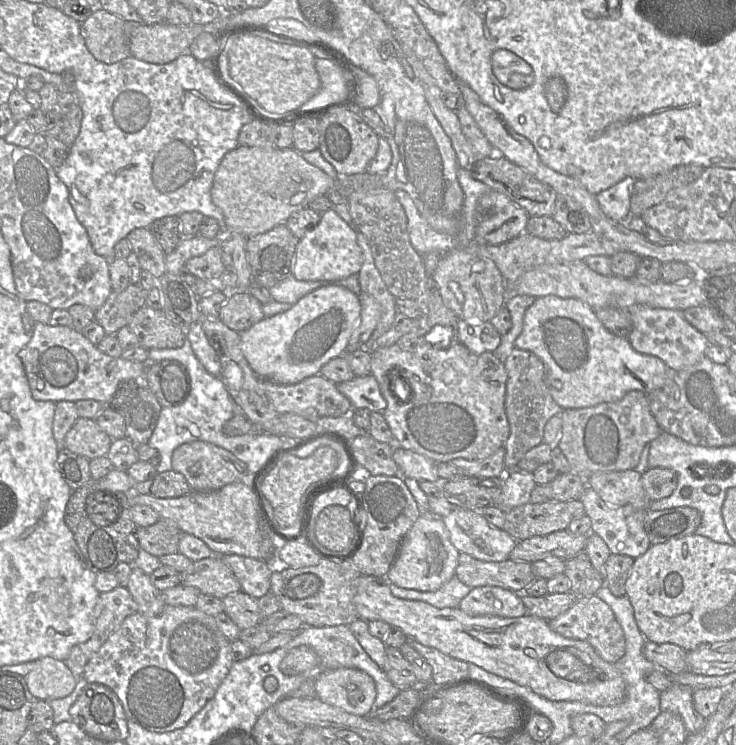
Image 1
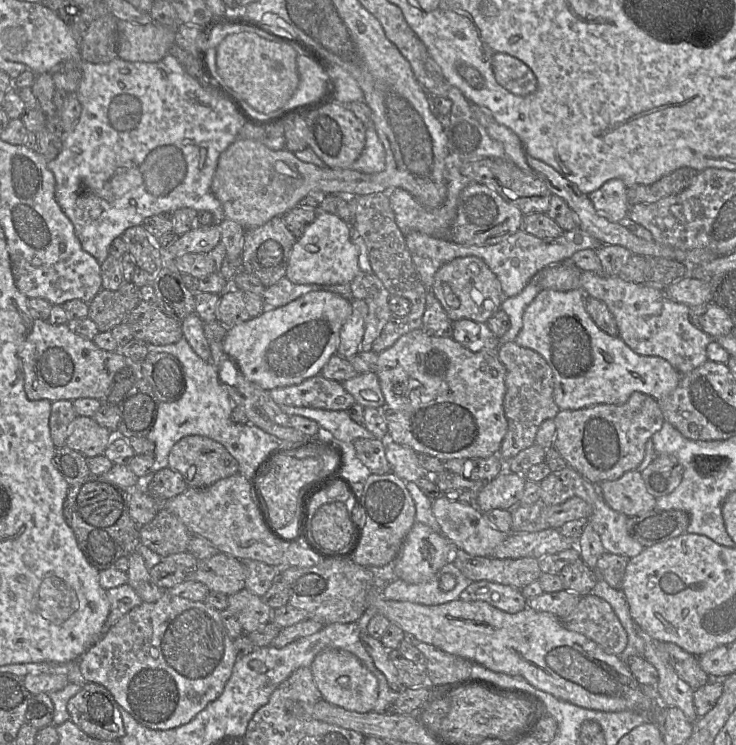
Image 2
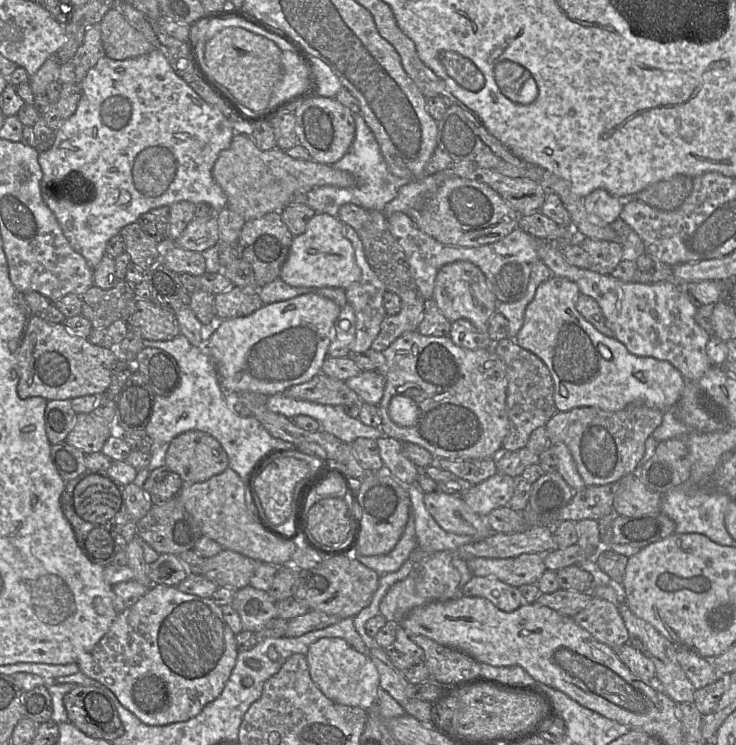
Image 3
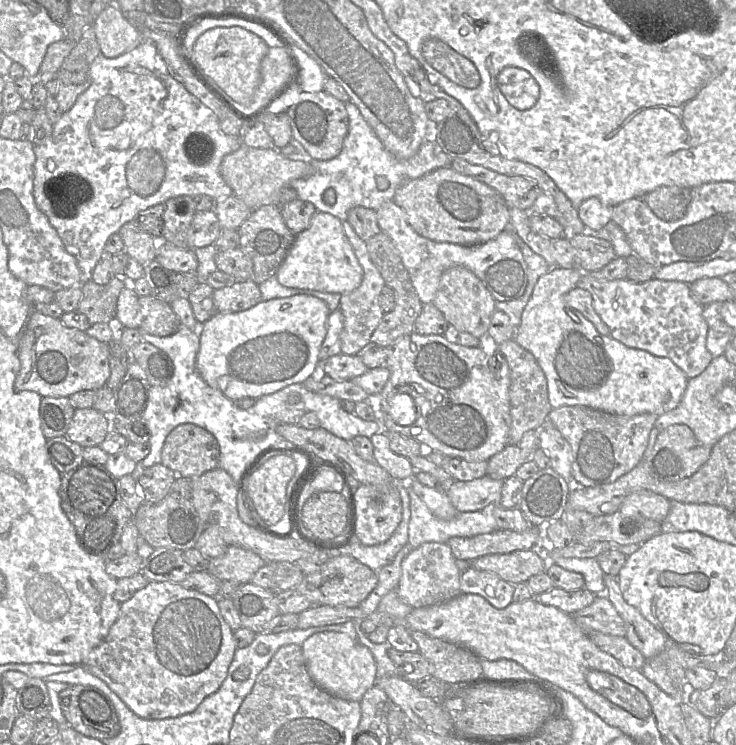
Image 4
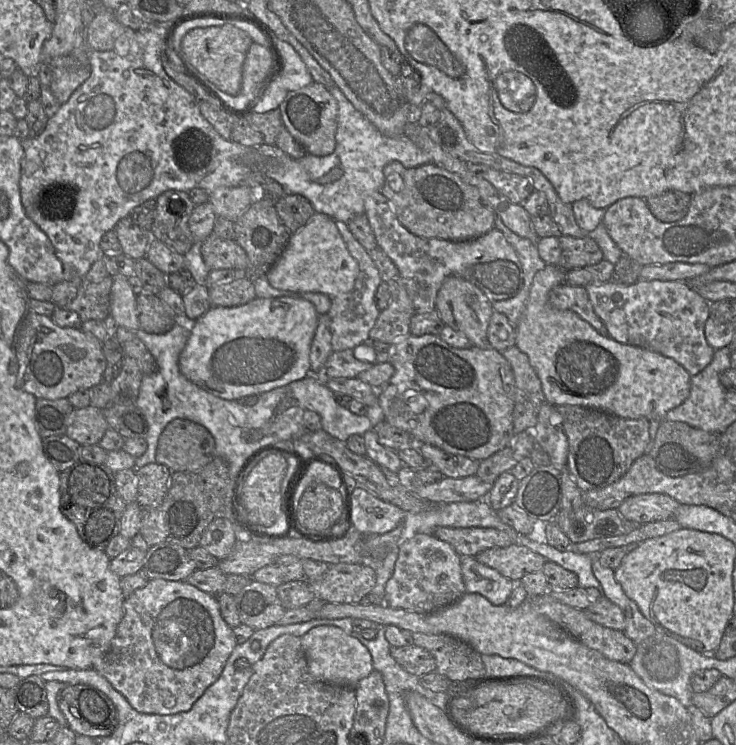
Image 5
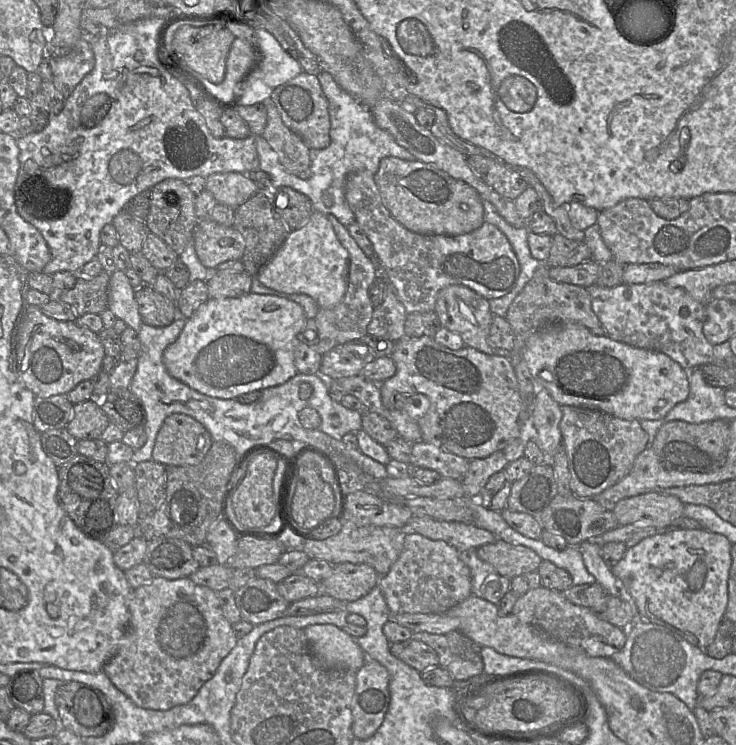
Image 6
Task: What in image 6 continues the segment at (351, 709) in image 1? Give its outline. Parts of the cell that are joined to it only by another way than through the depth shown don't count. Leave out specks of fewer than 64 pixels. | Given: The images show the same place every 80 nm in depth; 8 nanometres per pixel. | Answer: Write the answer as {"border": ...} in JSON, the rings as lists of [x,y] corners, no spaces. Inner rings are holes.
{"border":[[[316,624],[304,629],[317,663],[325,669],[357,671],[366,657],[355,638],[333,624]]]}

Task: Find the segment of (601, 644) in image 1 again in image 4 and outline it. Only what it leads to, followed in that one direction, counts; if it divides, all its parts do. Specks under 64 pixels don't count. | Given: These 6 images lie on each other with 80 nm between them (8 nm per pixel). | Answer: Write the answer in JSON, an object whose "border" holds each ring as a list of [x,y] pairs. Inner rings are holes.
{"border":[[[601,594],[587,607],[573,615],[576,624],[581,628],[590,628],[604,634],[626,637],[626,624],[609,601]]]}

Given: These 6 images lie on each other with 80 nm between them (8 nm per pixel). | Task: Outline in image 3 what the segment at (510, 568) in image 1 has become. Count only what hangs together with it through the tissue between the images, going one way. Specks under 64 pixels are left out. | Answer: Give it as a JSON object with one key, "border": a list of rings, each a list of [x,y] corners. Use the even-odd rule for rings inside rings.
{"border":[[[524,553],[511,558],[466,558],[473,576],[495,577],[505,584],[520,587],[536,584],[546,571],[543,554]]]}

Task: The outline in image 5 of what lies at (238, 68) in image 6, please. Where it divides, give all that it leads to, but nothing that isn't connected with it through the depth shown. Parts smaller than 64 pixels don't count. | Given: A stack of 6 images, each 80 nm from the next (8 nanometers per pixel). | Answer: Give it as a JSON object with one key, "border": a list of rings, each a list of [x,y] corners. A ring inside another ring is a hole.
{"border":[[[252,43],[243,64],[242,86],[238,94],[228,94],[212,83],[209,85],[232,108],[249,111],[262,98],[271,77],[282,68],[283,61],[276,47]]]}

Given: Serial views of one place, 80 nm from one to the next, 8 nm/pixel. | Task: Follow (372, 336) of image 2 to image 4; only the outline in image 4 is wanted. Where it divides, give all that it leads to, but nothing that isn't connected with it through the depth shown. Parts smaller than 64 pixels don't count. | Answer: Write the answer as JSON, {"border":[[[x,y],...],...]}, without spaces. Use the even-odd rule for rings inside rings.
{"border":[[[347,220],[342,223],[343,231],[363,269],[361,284],[355,290],[342,294],[339,303],[339,310],[343,315],[343,329],[340,334],[341,352],[346,355],[357,355],[371,341],[371,336],[384,315],[379,305],[379,295],[385,282],[369,257],[365,241],[358,237]]]}

